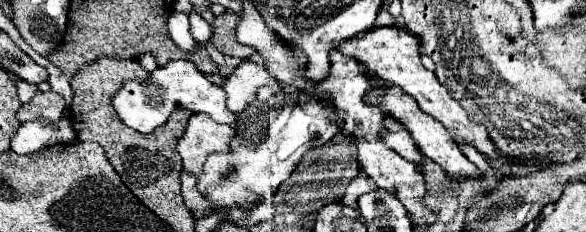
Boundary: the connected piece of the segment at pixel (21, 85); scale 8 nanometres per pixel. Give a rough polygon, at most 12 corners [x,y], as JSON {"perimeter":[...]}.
{"perimeter":[[17,82],[17,96],[23,104],[35,96],[37,86]]}

